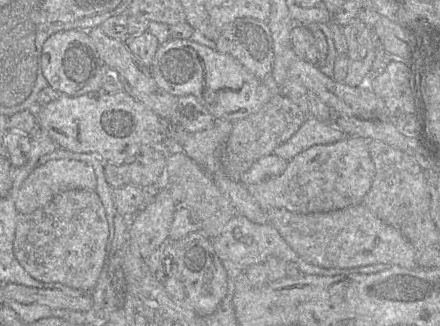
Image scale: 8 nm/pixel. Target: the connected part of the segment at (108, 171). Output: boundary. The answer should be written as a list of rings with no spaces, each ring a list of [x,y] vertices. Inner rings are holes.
[[[140,158],[124,165],[105,164],[105,178],[112,189],[126,185],[154,186],[165,170],[165,158]]]

